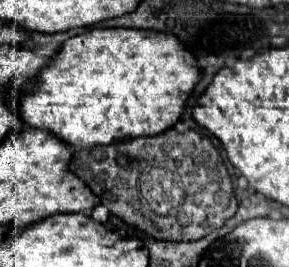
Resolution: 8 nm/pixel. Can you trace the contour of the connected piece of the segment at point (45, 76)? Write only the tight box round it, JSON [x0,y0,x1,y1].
[21,28,201,150]

